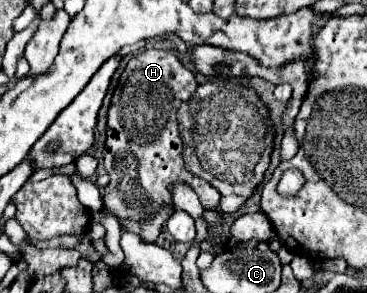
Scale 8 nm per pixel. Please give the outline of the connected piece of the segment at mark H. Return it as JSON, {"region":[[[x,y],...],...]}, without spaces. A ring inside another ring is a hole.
{"region":[[[147,48],[127,62],[127,66],[119,78],[119,84],[115,88],[115,94],[113,94],[113,100],[109,106],[109,114],[107,114],[107,146],[103,152],[103,160],[105,160],[105,170],[111,178],[111,182],[103,194],[103,212],[105,214],[115,216],[119,222],[141,224],[147,218],[151,218],[151,214],[155,214],[155,210],[159,210],[159,206],[173,208],[171,186],[175,182],[183,182],[183,184],[191,186],[197,192],[203,208],[211,210],[211,208],[219,206],[221,194],[207,180],[201,180],[201,178],[185,172],[185,168],[183,168],[183,158],[181,158],[183,140],[179,134],[177,110],[183,102],[191,100],[195,88],[197,88],[195,74],[191,70],[187,70],[179,62],[179,58],[169,50]]]}

